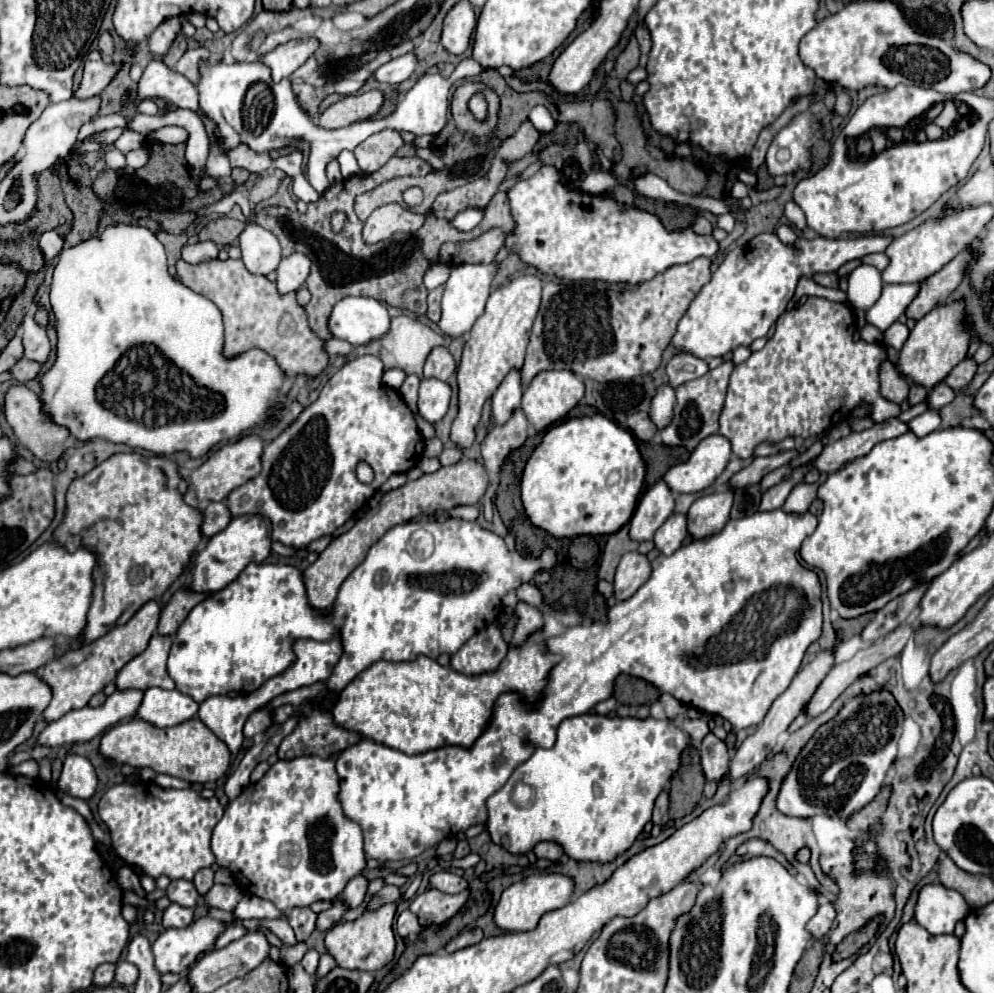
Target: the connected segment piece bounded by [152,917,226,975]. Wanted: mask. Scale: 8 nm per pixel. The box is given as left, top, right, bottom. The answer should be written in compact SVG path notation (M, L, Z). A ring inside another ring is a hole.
M202 917L186 929L166 929L152 945L154 967L160 973L186 973L186 967L202 951L212 951L216 937L224 931L224 923Z

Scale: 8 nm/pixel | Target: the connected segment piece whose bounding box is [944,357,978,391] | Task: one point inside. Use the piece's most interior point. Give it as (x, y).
(961, 375)

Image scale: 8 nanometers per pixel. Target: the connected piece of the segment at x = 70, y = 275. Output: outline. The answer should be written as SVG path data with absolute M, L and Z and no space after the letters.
M110 225L104 231L98 231L90 239L62 249L60 259L54 267L52 285L50 285L50 311L52 311L52 323L56 329L56 359L52 367L40 377L40 401L42 411L56 423L70 431L70 437L78 441L88 441L94 437L112 441L112 443L124 443L128 447L140 447L146 451L154 451L158 455L172 455L174 451L188 451L192 457L202 457L208 453L208 449L220 441L238 439L242 431L260 425L268 417L268 401L274 401L280 405L282 401L282 381L284 373L276 365L276 361L266 355L260 349L252 349L248 353L242 353L238 357L224 357L222 345L222 325L220 325L220 309L206 297L194 293L192 289L184 287L176 277L168 275L166 265L166 253L162 243L156 239L156 235L140 225Z

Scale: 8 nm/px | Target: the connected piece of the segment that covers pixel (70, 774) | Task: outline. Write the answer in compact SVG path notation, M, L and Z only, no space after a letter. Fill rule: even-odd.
M66 755L62 775L60 775L60 791L80 797L80 799L90 799L96 791L96 773L92 763L82 757L82 755Z

